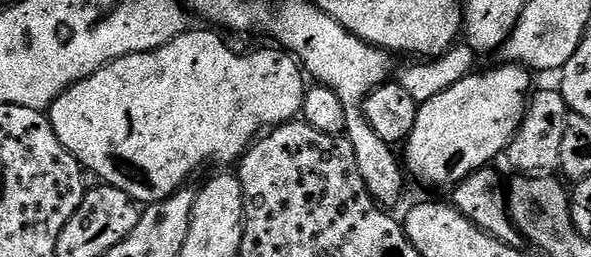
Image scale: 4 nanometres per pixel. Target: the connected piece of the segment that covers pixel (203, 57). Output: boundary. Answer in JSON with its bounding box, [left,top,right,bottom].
[49,28,305,204]

